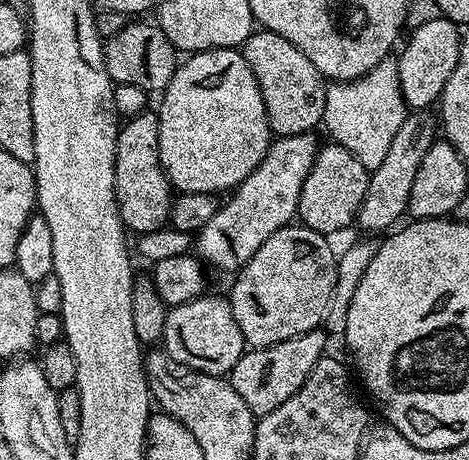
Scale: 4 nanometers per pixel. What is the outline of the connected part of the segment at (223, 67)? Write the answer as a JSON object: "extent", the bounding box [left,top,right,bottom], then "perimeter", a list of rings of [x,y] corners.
{"extent":[157,48,272,194],"perimeter":[[[210,48],[206,52],[196,52],[187,55],[179,63],[178,67],[174,69],[166,91],[161,93],[160,100],[162,100],[162,108],[159,107],[157,109],[158,125],[160,126],[158,157],[162,163],[163,170],[166,172],[166,177],[169,178],[171,185],[178,192],[191,192],[192,194],[208,194],[209,192],[215,194],[229,193],[237,188],[240,182],[244,182],[244,178],[248,178],[248,174],[252,174],[252,170],[256,170],[256,166],[260,166],[264,154],[270,149],[272,133],[268,126],[268,114],[264,106],[264,98],[260,94],[260,86],[252,74],[248,62],[243,58],[238,48]]]}

